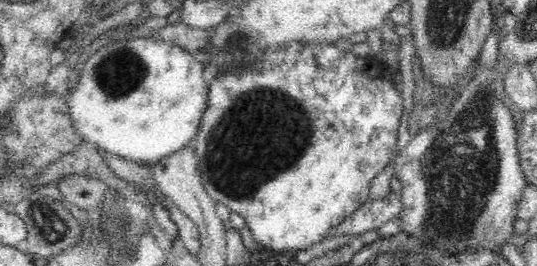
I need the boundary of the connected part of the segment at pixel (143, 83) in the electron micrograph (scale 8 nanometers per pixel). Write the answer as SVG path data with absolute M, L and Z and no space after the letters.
M136 38L101 46L86 60L76 88L68 93L74 129L86 144L91 142L103 152L151 166L183 146L194 146L210 90L204 81L205 70L188 50L163 39Z

